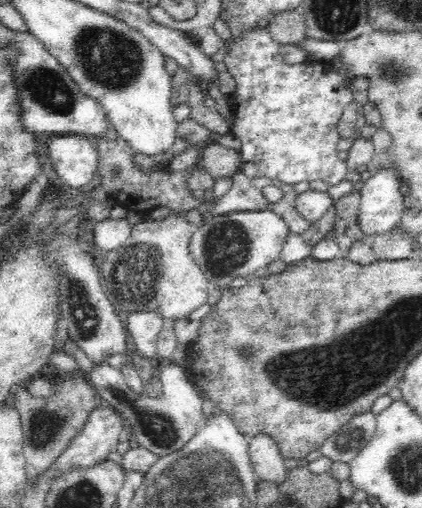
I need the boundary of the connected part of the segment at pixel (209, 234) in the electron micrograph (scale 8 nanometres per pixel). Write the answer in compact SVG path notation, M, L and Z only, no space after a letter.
M261 209L259 212L231 212L211 217L209 222L200 224L188 245L188 254L203 269L211 289L226 289L237 276L253 277L259 268L266 266L272 259L279 259L281 246L290 234L289 226L278 213Z

